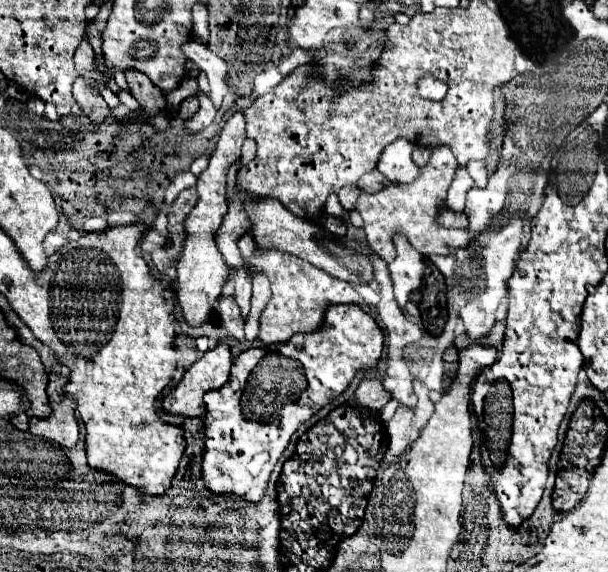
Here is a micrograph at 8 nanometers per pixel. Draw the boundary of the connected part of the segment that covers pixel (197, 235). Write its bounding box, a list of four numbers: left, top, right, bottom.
[174,113,246,327]

